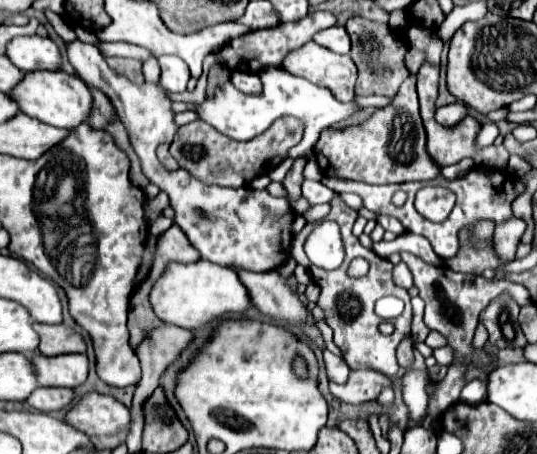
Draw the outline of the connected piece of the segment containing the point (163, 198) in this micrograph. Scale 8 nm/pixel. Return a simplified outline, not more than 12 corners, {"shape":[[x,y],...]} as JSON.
{"shape":[[161,191],[145,207],[147,221],[153,221],[169,205],[169,197]]}

